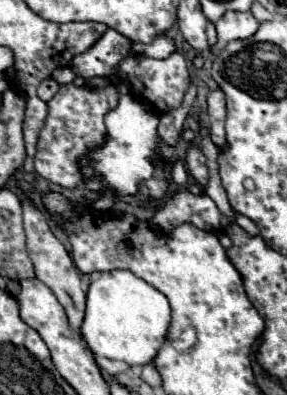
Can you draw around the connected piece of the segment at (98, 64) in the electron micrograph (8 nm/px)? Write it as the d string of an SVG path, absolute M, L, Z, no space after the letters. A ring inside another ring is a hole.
M105 30L105 34L85 52L73 56L69 68L81 78L113 76L117 62L131 54L131 40L117 34L115 30Z

